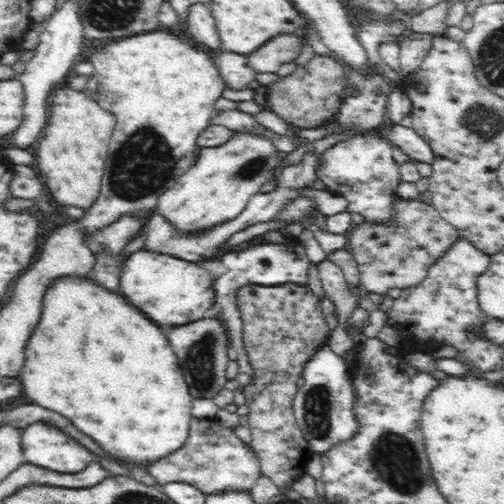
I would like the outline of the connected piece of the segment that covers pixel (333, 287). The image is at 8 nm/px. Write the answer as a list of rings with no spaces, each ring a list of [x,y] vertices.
[[[325,258],[317,262],[316,265],[325,298],[334,304],[339,328],[342,328],[343,322],[349,319],[355,308],[359,307],[362,299],[356,298],[353,291],[347,287],[349,283],[343,274],[343,270],[332,260]]]

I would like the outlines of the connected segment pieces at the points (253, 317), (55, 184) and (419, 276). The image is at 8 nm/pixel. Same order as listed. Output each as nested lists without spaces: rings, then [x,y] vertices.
[[[306,284],[246,285],[238,290],[235,302],[239,316],[242,317],[242,341],[253,370],[252,382],[239,388],[245,396],[245,405],[248,408],[247,427],[251,432],[252,449],[260,462],[262,475],[281,489],[282,486],[290,486],[296,476],[307,472],[306,466],[309,465],[311,452],[294,416],[293,398],[303,385],[302,373],[306,364],[318,348],[330,342],[330,326],[327,325],[326,313],[320,307],[321,302],[312,295]]]
[[[65,83],[50,94],[46,126],[35,142],[36,164],[52,188],[52,196],[62,204],[90,208],[98,196],[108,156],[108,142],[116,126],[115,115],[102,109],[83,91]]]
[[[417,199],[397,200],[396,214],[390,222],[392,226],[381,226],[381,224],[353,225],[348,231],[348,251],[352,253],[359,268],[359,286],[369,293],[386,295],[390,288],[407,289],[422,282],[430,266],[438,257],[450,250],[460,237],[459,232],[448,221],[445,221],[441,214],[434,208],[434,205],[424,203]]]

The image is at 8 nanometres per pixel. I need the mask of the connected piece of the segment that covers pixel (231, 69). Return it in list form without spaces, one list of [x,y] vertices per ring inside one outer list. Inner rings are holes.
[[[218,51],[214,53],[214,61],[218,65],[219,73],[222,75],[228,88],[247,88],[247,84],[252,82],[256,76],[256,69],[248,63],[248,56],[230,51]]]

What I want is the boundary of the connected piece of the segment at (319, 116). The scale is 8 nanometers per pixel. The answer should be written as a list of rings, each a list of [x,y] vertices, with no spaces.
[[[330,57],[312,60],[308,66],[297,66],[292,74],[267,86],[268,109],[278,112],[288,125],[296,124],[302,129],[320,127],[332,120],[341,109],[340,94],[344,82],[347,80],[344,80],[344,71],[338,62]]]

